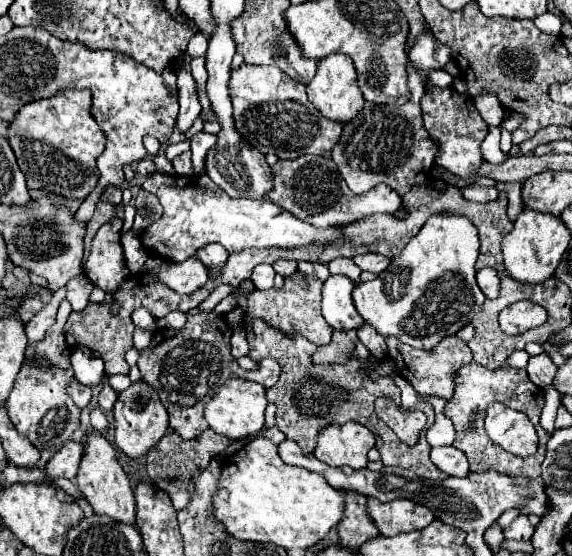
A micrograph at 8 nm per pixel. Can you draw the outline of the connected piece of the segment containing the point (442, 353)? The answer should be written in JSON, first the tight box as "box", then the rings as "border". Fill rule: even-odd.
{"box":[385,336,473,400],"border":[[[387,336],[385,340],[387,340],[389,352],[391,352],[389,356],[399,366],[399,372],[403,374],[403,378],[407,378],[409,384],[419,394],[433,394],[433,396],[441,396],[445,400],[453,396],[453,386],[455,386],[453,384],[453,376],[455,376],[455,370],[473,360],[469,346],[463,340],[459,340],[457,336],[443,338],[443,342],[439,342],[439,346],[435,346],[433,350],[417,350],[417,348],[411,348],[407,344],[401,344],[393,336]]]}

